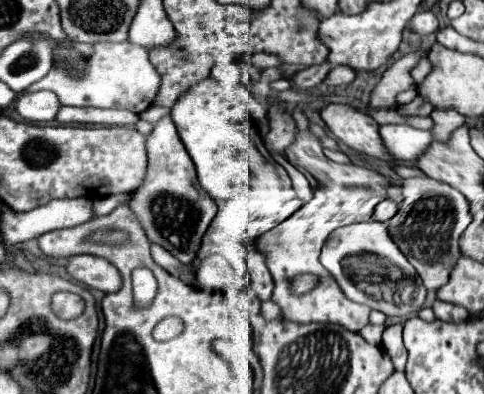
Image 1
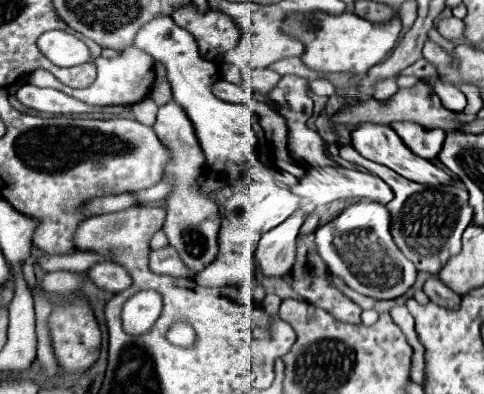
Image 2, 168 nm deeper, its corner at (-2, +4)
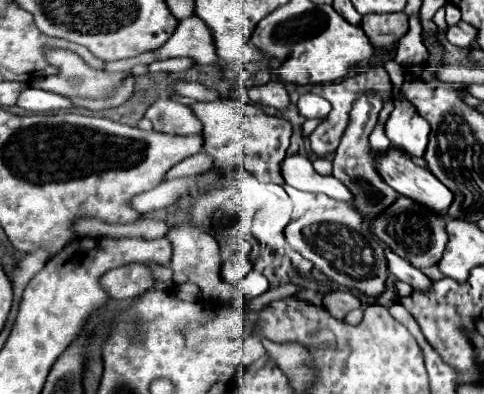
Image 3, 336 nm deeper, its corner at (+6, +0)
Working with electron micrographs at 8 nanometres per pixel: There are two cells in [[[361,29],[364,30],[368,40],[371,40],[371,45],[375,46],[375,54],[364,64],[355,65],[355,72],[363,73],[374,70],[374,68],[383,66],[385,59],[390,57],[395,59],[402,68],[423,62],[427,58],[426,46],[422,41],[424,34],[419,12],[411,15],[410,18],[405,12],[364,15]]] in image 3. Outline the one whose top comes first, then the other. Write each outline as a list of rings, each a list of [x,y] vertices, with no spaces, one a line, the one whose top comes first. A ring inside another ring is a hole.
[[[405,12],[368,14],[362,18],[361,29],[375,46],[375,54],[364,64],[355,65],[358,73],[383,66],[385,59],[394,55],[397,44],[408,33],[409,17]]]
[[[419,12],[414,13],[409,18],[407,35],[404,35],[404,38],[399,41],[394,55],[392,55],[392,58],[395,59],[402,68],[423,62],[425,58],[427,58],[426,46],[422,41],[423,36],[421,17]]]

